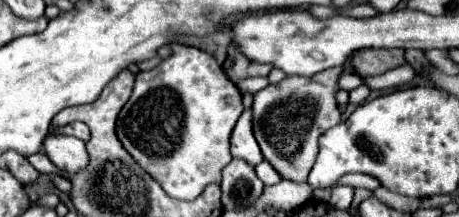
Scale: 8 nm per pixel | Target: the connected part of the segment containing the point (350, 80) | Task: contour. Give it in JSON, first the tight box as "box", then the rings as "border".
{"box":[338,73,366,91],"border":[[[344,73],[344,75],[340,77],[338,85],[340,85],[340,89],[352,91],[352,89],[356,89],[356,87],[360,87],[360,85],[366,85],[366,83],[364,83],[364,79],[362,79],[358,73]]]}

